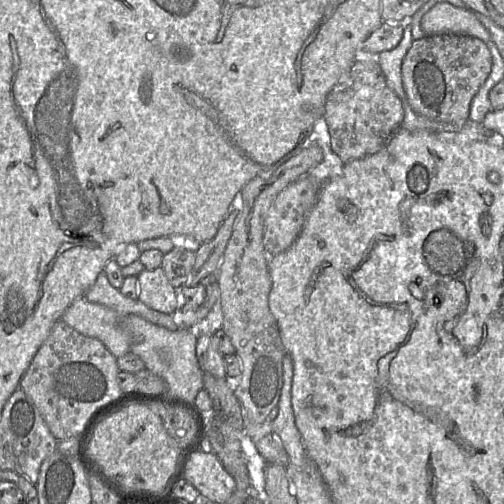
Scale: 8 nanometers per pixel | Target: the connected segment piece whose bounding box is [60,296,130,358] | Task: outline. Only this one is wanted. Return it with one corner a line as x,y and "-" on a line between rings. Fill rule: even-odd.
84,296
75,299
62,314
60,320
79,333
100,340
116,358
130,350
130,337
120,325
120,314
104,305
92,303

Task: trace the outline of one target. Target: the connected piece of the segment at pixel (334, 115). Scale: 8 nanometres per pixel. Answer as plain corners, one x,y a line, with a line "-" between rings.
348,74
328,94
323,118
328,125
332,150
343,161
348,162
380,151
391,136
403,127
404,115
402,101
390,87
374,88
365,84
353,84
353,80

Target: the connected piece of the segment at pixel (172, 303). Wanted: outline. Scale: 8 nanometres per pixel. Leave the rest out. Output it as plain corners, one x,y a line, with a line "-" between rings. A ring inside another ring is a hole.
162,267
144,269
137,275
138,300
151,309
173,314
179,305
177,290
168,281

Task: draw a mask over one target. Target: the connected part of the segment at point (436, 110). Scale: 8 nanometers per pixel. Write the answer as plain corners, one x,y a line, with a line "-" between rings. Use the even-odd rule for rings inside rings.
464,34
426,35
415,40
402,62
402,81
412,108
431,120
462,126
469,119
473,98
492,69
485,42

